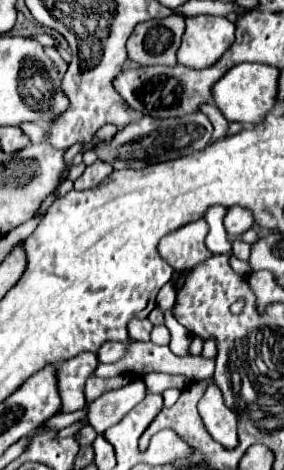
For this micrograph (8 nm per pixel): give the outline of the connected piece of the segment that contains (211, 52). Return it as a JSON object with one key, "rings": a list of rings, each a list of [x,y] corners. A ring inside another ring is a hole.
{"rings":[[[187,17],[187,29],[177,53],[181,65],[205,69],[215,65],[235,41],[235,25],[225,17]]]}

